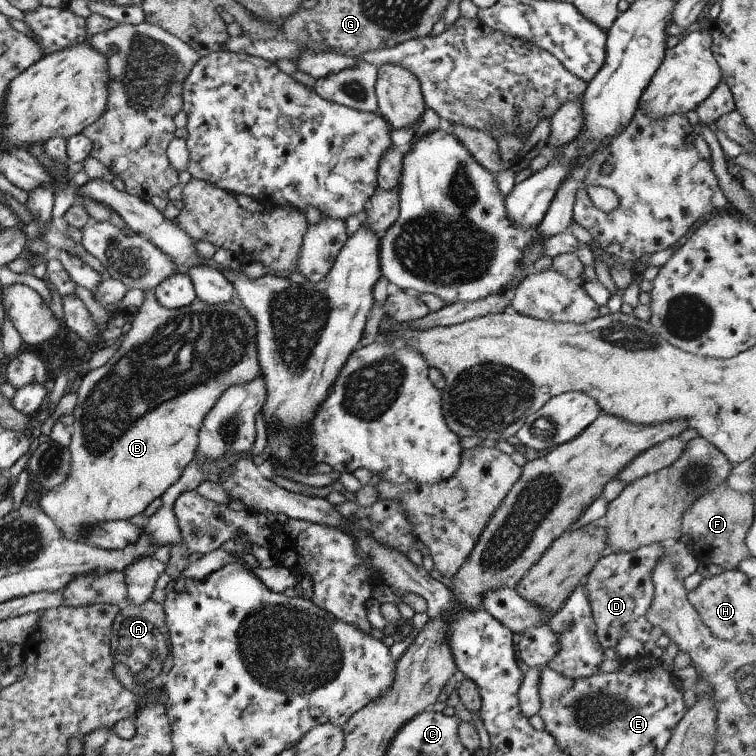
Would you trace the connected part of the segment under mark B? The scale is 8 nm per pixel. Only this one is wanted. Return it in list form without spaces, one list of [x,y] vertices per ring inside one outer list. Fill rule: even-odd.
[[[143,290],[143,304],[138,309],[129,313],[129,320],[126,324],[124,332],[117,342],[117,350],[115,354],[96,370],[89,371],[79,382],[77,388],[77,402],[73,408],[71,415],[74,417],[73,424],[69,427],[70,442],[69,450],[69,472],[67,478],[53,490],[43,492],[39,498],[38,506],[41,511],[49,517],[55,528],[61,532],[63,538],[67,540],[80,540],[85,538],[85,530],[93,524],[99,522],[113,522],[117,520],[129,520],[130,517],[140,514],[155,498],[163,495],[163,492],[177,478],[181,476],[181,472],[187,467],[187,464],[193,459],[195,446],[197,445],[197,432],[200,428],[203,416],[211,410],[219,396],[233,384],[245,384],[251,382],[253,378],[260,376],[260,367],[256,358],[255,344],[255,324],[253,318],[249,316],[249,312],[245,308],[227,302],[227,304],[215,304],[209,306],[201,302],[201,300],[193,300],[191,304],[183,306],[179,309],[165,309],[161,304],[157,303],[154,296],[154,290]]]

